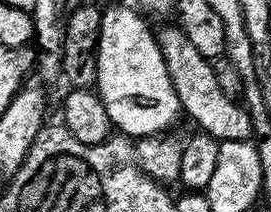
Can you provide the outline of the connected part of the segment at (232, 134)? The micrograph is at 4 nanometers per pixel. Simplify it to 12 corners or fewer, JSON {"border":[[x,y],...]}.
{"border":[[177,25],[157,38],[182,114],[220,143],[250,140],[246,107]]}

